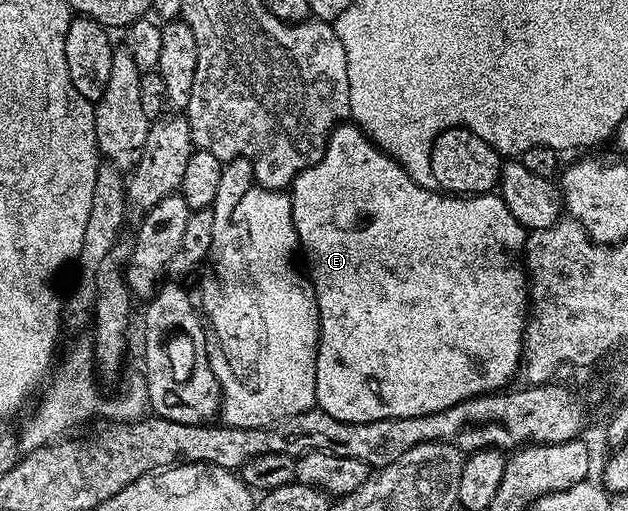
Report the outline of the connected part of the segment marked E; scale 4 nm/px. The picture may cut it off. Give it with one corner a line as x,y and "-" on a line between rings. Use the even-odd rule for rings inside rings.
342,124
333,129
333,134
329,137
329,143
327,143
325,151
323,152
323,160
319,160
319,164
315,164
311,168
299,172
299,176
293,181
289,199
291,200
291,212
293,213
295,228
297,229
297,240
300,249
303,251
303,262
304,258
306,262
304,262
304,265
307,267
307,277
309,281
313,283
315,300
319,308
321,335
319,336
319,344
317,345
315,392
317,393
316,405
323,412
327,412
327,416
335,416
335,420
343,420
344,422
374,422
375,420
387,420
388,418
427,416
431,412
443,412
447,408
451,408
463,400
476,398
479,394
491,394
504,391
506,387
510,385
509,377
511,377
516,370
518,373
519,367
523,362
523,343
525,340
525,323
527,321
526,314
530,301
526,275
523,273
520,265
517,265
518,267
513,266
513,261
515,261
516,258
518,261
519,251
523,246
523,227
517,223
515,216
511,216
511,212
502,198
493,192
478,194
476,196
450,196
448,193
438,192
436,189
415,184
415,180
411,180
411,176
407,176
407,172
403,172
401,165
389,154
384,154
384,152
361,131
360,126
356,124

